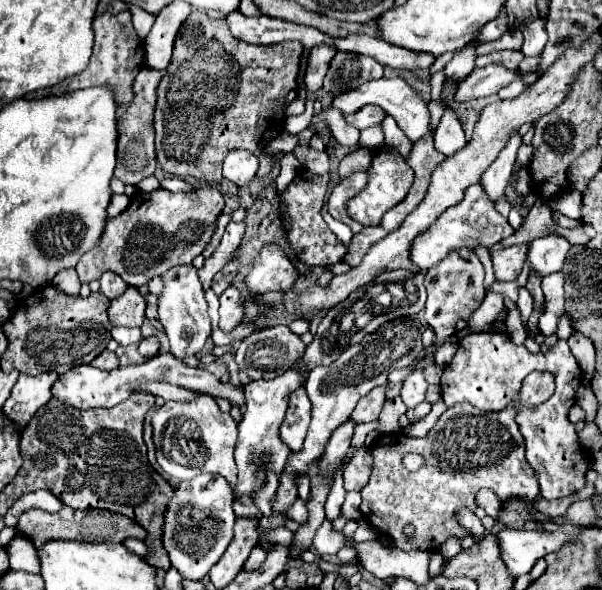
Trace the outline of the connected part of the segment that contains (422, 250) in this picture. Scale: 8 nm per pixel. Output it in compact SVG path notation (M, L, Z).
M475 184L465 190L465 196L461 202L447 208L427 230L423 230L419 236L415 236L415 240L411 242L409 258L419 270L427 270L427 268L435 266L439 260L443 260L443 256L447 256L447 252L453 252L455 248L473 248L477 244L491 248L493 244L507 238L511 232L513 230L509 228L507 218L503 218L495 210L495 206L489 204L487 196L483 196L483 188L479 188L479 184Z

